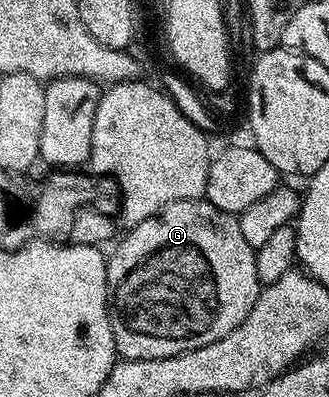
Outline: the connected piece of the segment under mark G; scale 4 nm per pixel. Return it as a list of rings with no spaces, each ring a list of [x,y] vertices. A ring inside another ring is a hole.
[[[206,199],[197,201],[174,201],[169,203],[157,215],[145,219],[141,223],[130,226],[127,234],[119,241],[119,246],[107,257],[107,310],[111,316],[111,330],[115,340],[116,354],[122,360],[133,359],[165,359],[169,355],[181,355],[190,349],[205,347],[236,329],[253,311],[253,303],[257,303],[257,295],[261,288],[257,279],[257,263],[255,262],[255,250],[245,243],[245,235],[241,235],[238,216],[234,213],[226,213]]]

